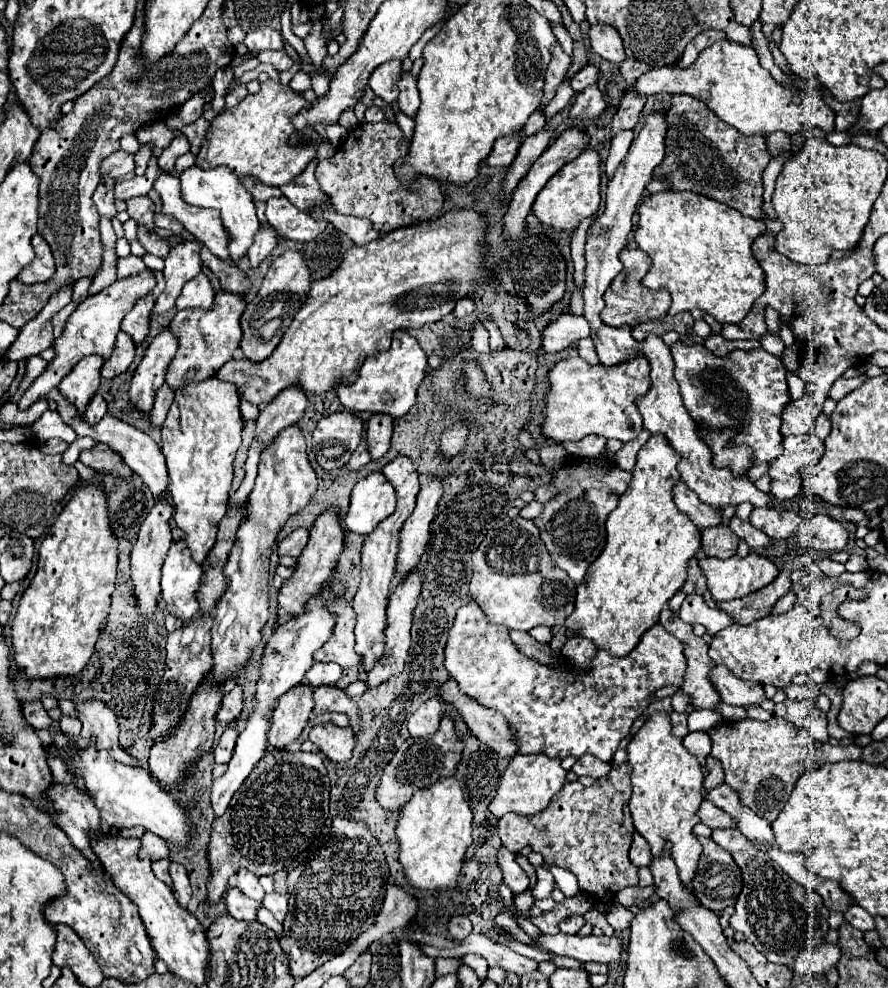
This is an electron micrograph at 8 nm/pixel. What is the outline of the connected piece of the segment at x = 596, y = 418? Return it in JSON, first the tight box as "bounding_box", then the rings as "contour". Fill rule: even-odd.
{"bounding_box":[543,354,649,442],"contour":[[[637,354],[621,364],[603,366],[587,364],[583,358],[565,358],[557,362],[549,372],[551,390],[545,398],[545,422],[543,436],[557,442],[581,440],[589,434],[605,438],[619,438],[621,442],[635,440],[643,432],[643,422],[635,404],[635,398],[643,396],[649,386],[649,362]]]}

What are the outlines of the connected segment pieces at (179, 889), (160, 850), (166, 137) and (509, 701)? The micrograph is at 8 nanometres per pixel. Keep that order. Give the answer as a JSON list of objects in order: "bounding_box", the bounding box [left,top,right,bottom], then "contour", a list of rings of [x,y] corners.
[{"bounding_box":[171,862,191,908],"contour":[[[171,862],[171,878],[173,878],[173,890],[177,896],[179,906],[187,908],[187,902],[191,900],[191,882],[187,876],[187,870],[179,862]]]},{"bounding_box":[139,832,169,860],"contour":[[[145,832],[141,836],[139,854],[143,854],[143,858],[149,858],[149,860],[159,860],[159,858],[169,856],[169,848],[167,848],[167,842],[163,842],[163,838],[159,838],[151,832]]]},{"bounding_box":[135,121,178,149],"contour":[[[155,121],[140,127],[135,136],[140,144],[148,143],[164,149],[178,134],[169,130],[164,121]]]},{"bounding_box":[445,602,687,762],"contour":[[[469,602],[457,610],[455,622],[447,634],[445,668],[449,670],[451,678],[457,680],[459,690],[481,706],[499,710],[507,718],[507,724],[513,730],[513,742],[517,742],[519,746],[519,754],[547,754],[549,758],[591,754],[599,760],[611,762],[621,738],[629,734],[635,718],[647,708],[647,700],[651,698],[651,694],[663,686],[683,684],[687,658],[683,654],[683,644],[657,622],[655,626],[651,626],[651,630],[647,630],[647,634],[643,634],[641,644],[623,658],[613,658],[607,652],[599,650],[589,674],[579,672],[570,663],[565,667],[563,672],[557,672],[523,656],[509,638],[507,626],[487,624],[483,612],[475,602]]]}]

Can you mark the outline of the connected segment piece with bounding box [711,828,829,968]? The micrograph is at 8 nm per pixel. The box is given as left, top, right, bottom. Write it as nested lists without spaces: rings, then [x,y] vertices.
[[[715,828],[711,834],[713,842],[731,852],[733,860],[743,872],[743,890],[735,902],[735,914],[731,916],[731,926],[737,932],[745,934],[745,940],[751,942],[769,962],[793,966],[795,954],[799,950],[823,946],[829,932],[829,910],[823,906],[823,900],[811,890],[803,890],[799,882],[787,878],[787,874],[777,864],[765,864],[765,856],[737,830],[737,828]]]

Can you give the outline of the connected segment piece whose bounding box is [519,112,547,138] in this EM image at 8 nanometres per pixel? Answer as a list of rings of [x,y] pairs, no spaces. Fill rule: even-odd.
[[[533,112],[531,118],[527,120],[527,126],[523,126],[523,130],[519,132],[519,138],[527,138],[529,134],[533,132],[541,132],[545,128],[545,118],[543,118],[543,112]]]

